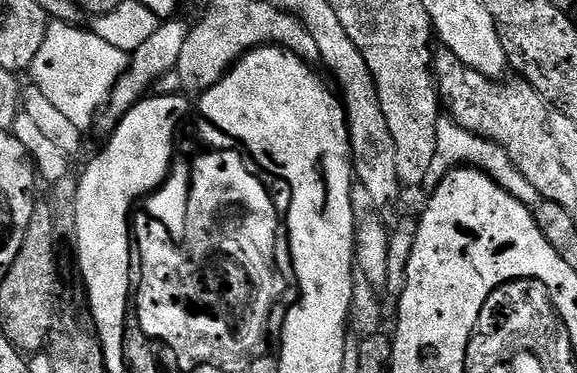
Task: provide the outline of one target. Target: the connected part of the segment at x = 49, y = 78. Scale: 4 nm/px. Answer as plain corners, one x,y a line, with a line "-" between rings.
52,21
45,32
45,44
41,44
41,52
37,52
29,74
35,77
40,99
54,104
79,131
87,132
110,100
111,89
127,71
129,54
121,48
113,48
113,44
101,40
101,36
90,29
83,29
67,22

